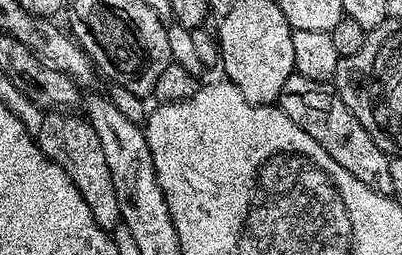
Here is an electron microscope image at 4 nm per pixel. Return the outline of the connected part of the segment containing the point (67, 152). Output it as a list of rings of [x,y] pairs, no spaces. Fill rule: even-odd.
[[[49,110],[45,112],[43,127],[36,136],[36,142],[47,158],[51,158],[65,171],[67,178],[75,182],[83,202],[91,210],[95,222],[106,230],[112,230],[122,223],[119,201],[116,198],[114,183],[111,180],[110,167],[103,154],[102,143],[89,125],[84,115],[69,110]]]

